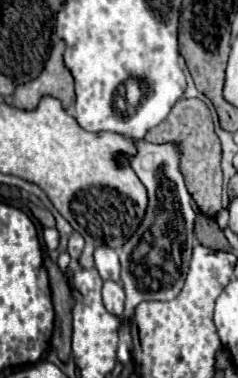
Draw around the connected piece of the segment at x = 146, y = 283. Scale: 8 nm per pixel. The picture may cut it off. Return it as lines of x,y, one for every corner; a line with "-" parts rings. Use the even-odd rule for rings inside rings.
140,141
132,169
148,191
148,211
140,227
134,231
132,239
128,239
118,251
122,263
122,285
126,293
126,319
130,319
134,307
140,301
166,301
174,299
182,291
194,247
196,219
192,197
184,185
184,175
180,171
178,143
152,145
148,141

